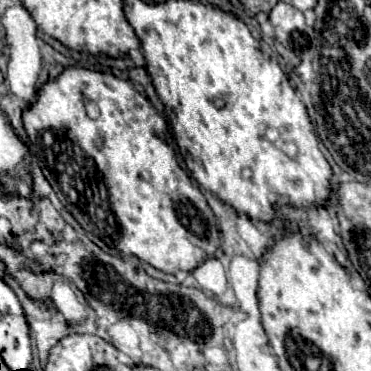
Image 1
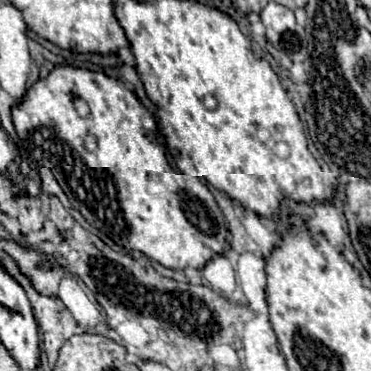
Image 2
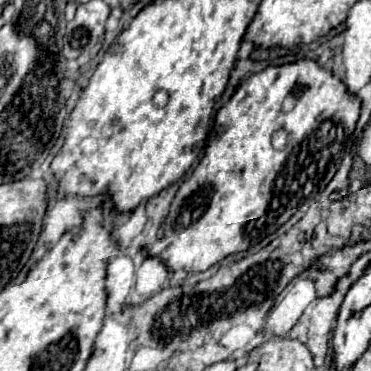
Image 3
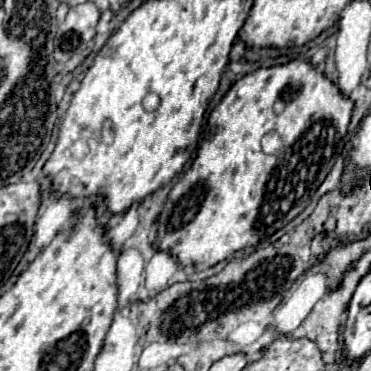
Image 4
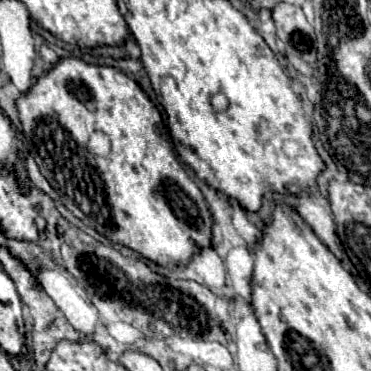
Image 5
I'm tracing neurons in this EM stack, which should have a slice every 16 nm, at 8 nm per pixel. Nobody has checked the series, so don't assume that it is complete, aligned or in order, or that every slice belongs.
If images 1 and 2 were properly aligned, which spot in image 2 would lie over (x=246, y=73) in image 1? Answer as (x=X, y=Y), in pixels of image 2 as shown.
(x=237, y=73)

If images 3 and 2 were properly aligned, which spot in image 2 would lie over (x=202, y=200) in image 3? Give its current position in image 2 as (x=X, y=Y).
(x=186, y=203)

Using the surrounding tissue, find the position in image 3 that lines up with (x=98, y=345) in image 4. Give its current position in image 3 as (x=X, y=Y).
(x=89, y=348)

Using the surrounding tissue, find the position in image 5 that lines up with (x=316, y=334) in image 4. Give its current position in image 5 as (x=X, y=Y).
(x=54, y=334)

